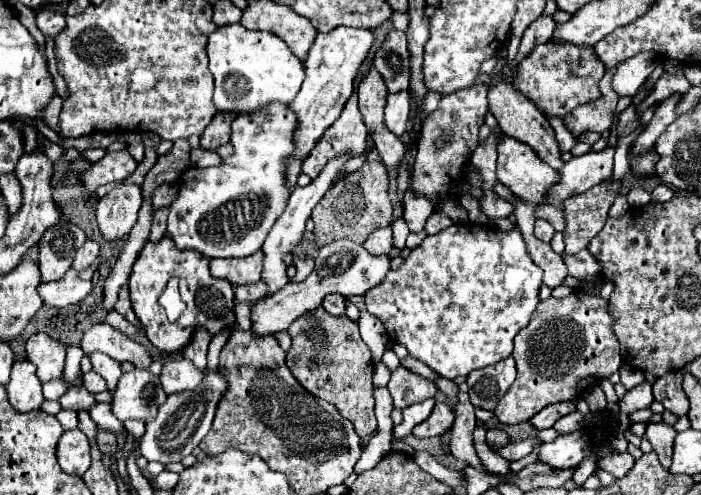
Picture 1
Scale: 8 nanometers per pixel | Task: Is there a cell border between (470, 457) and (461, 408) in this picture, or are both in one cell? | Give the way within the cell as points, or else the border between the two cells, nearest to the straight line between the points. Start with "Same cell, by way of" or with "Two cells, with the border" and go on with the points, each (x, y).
Same cell, by way of (469, 456)

